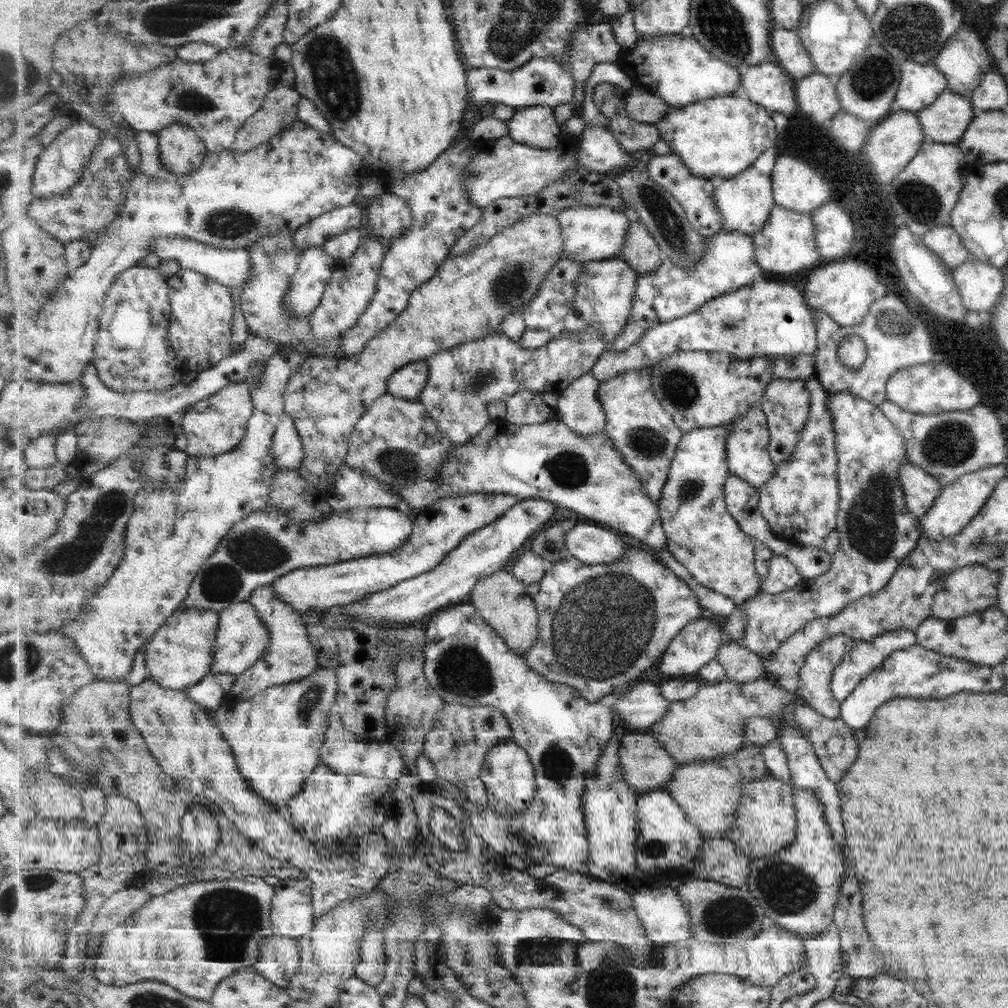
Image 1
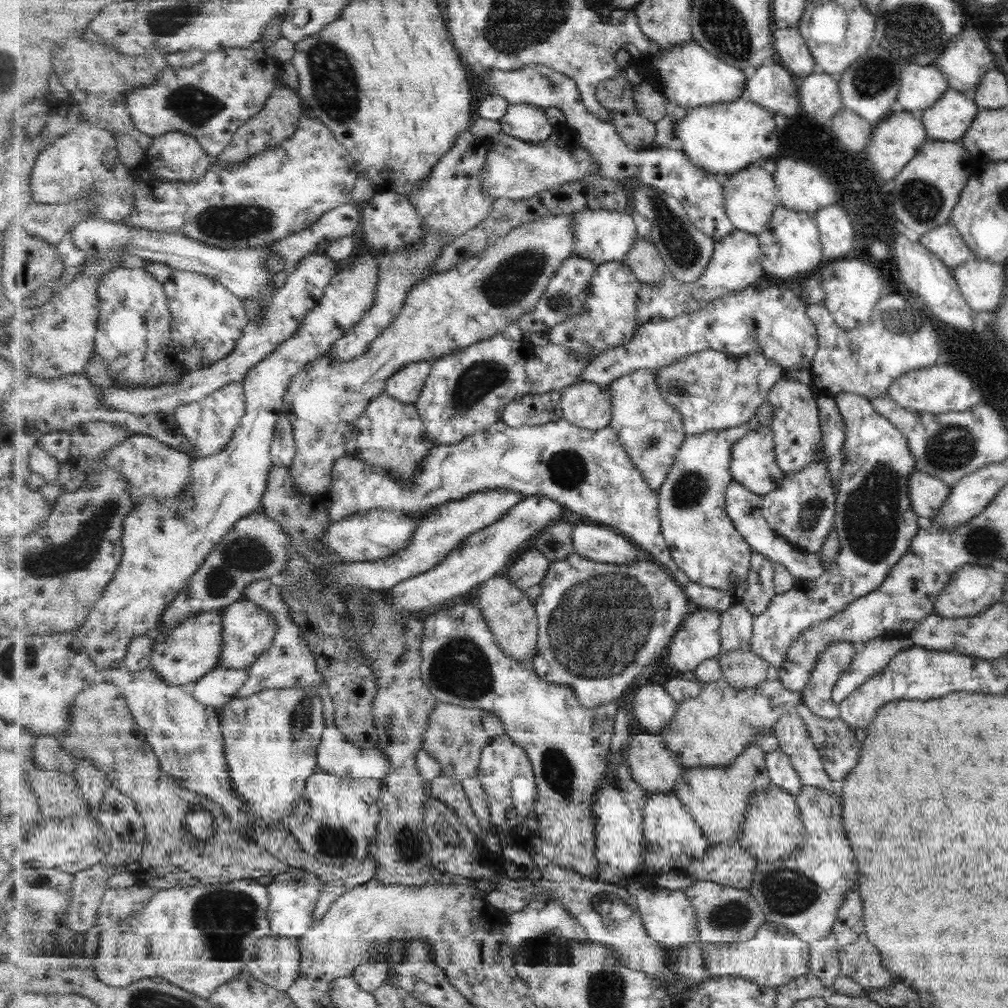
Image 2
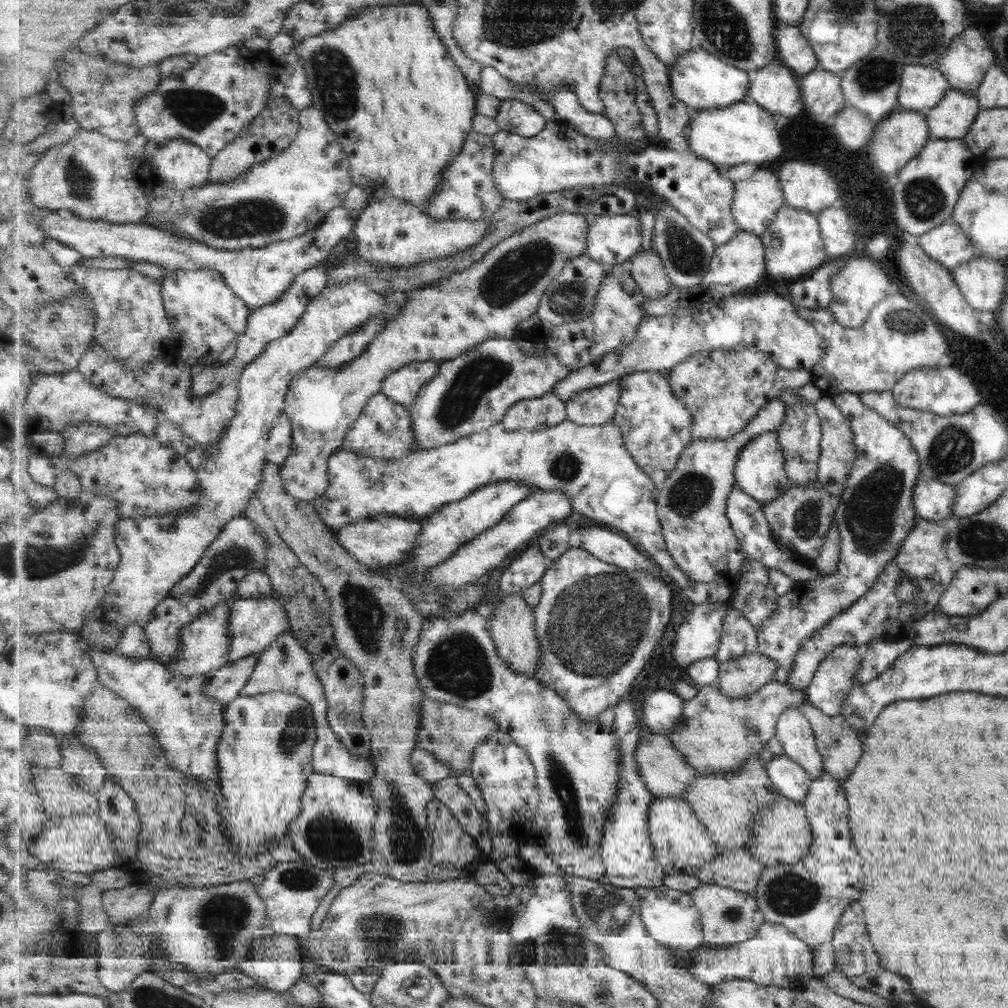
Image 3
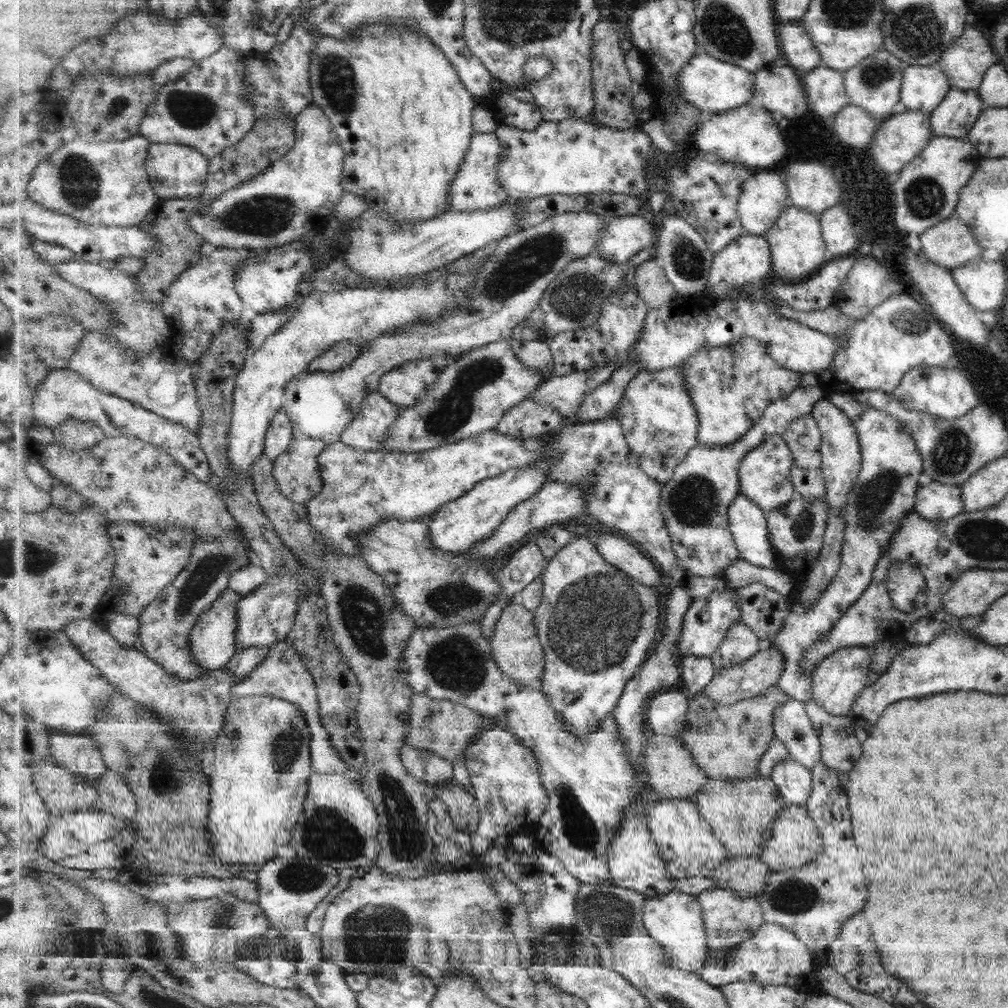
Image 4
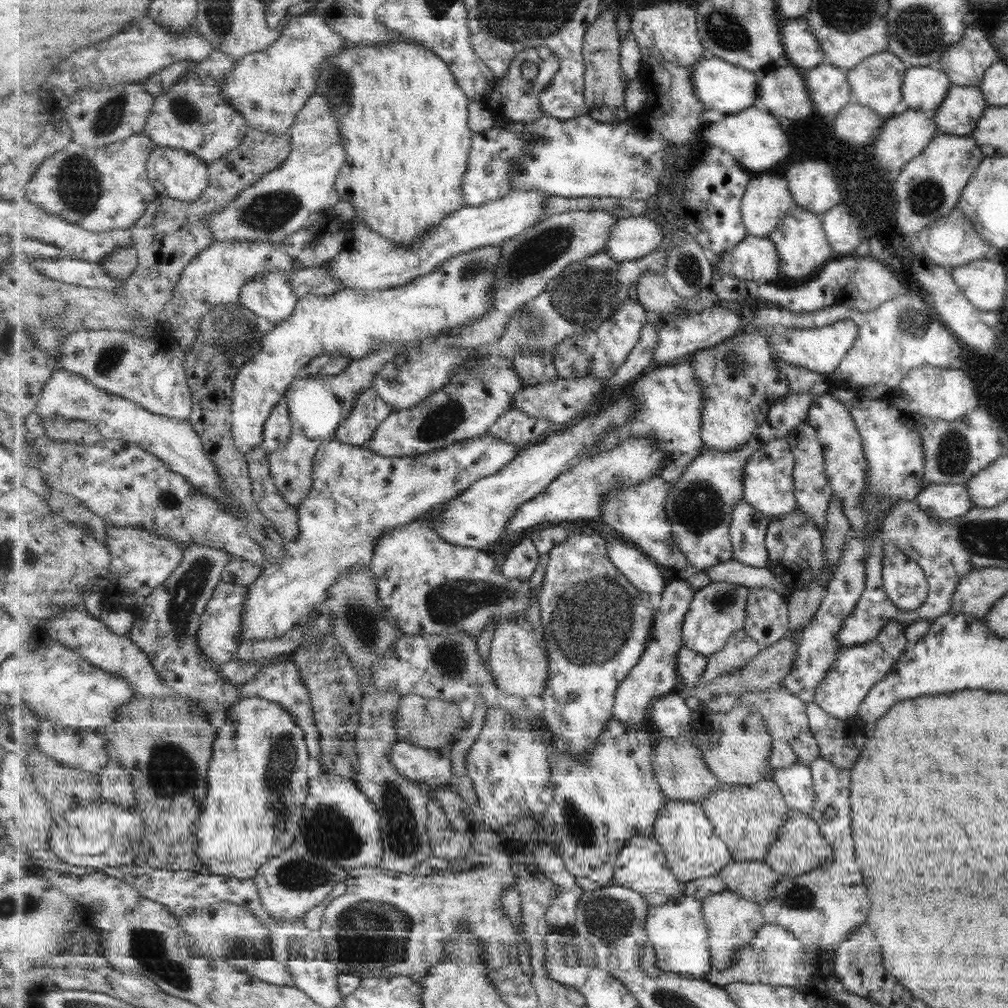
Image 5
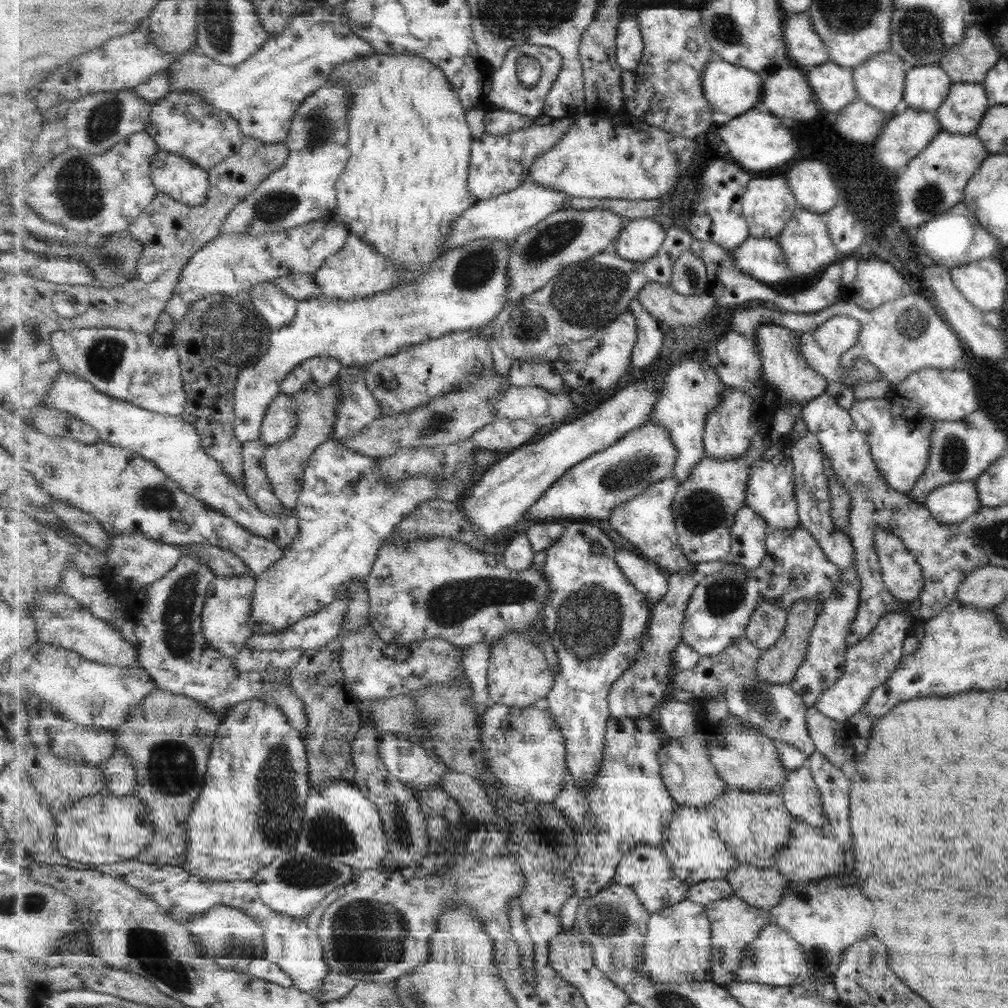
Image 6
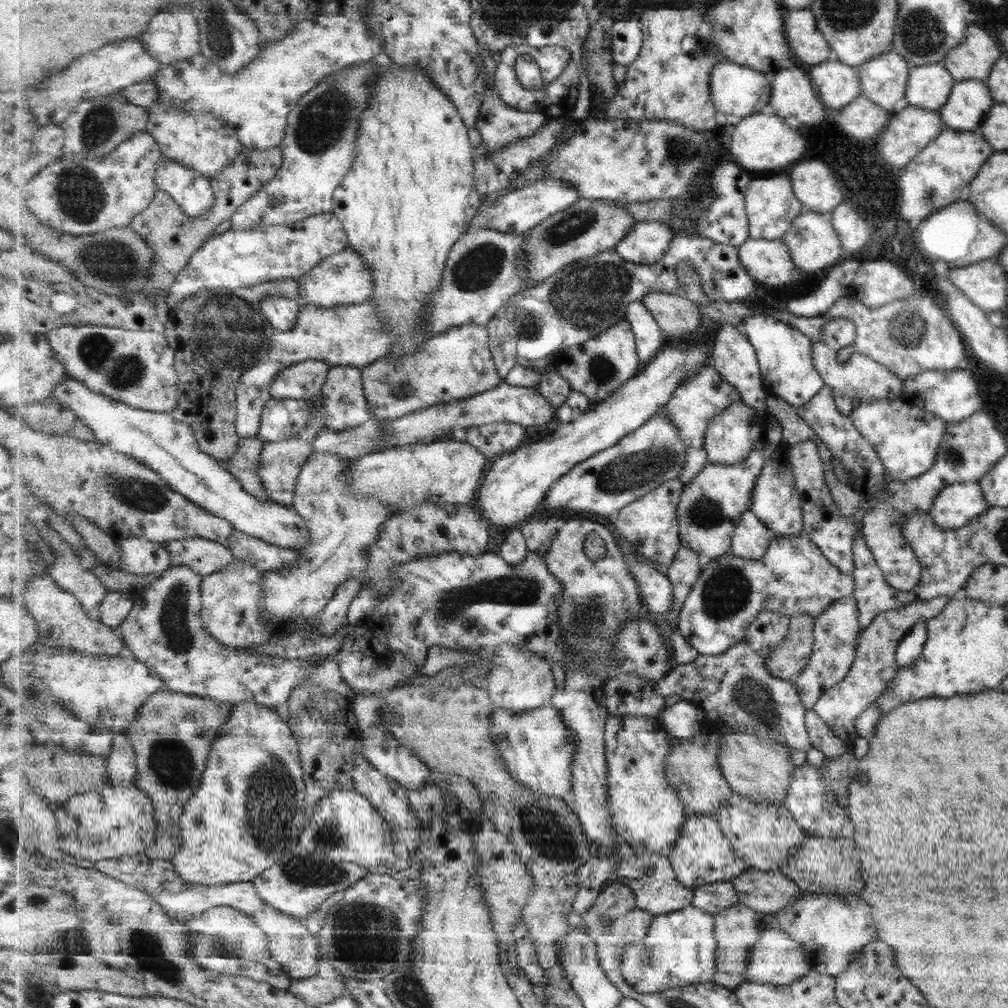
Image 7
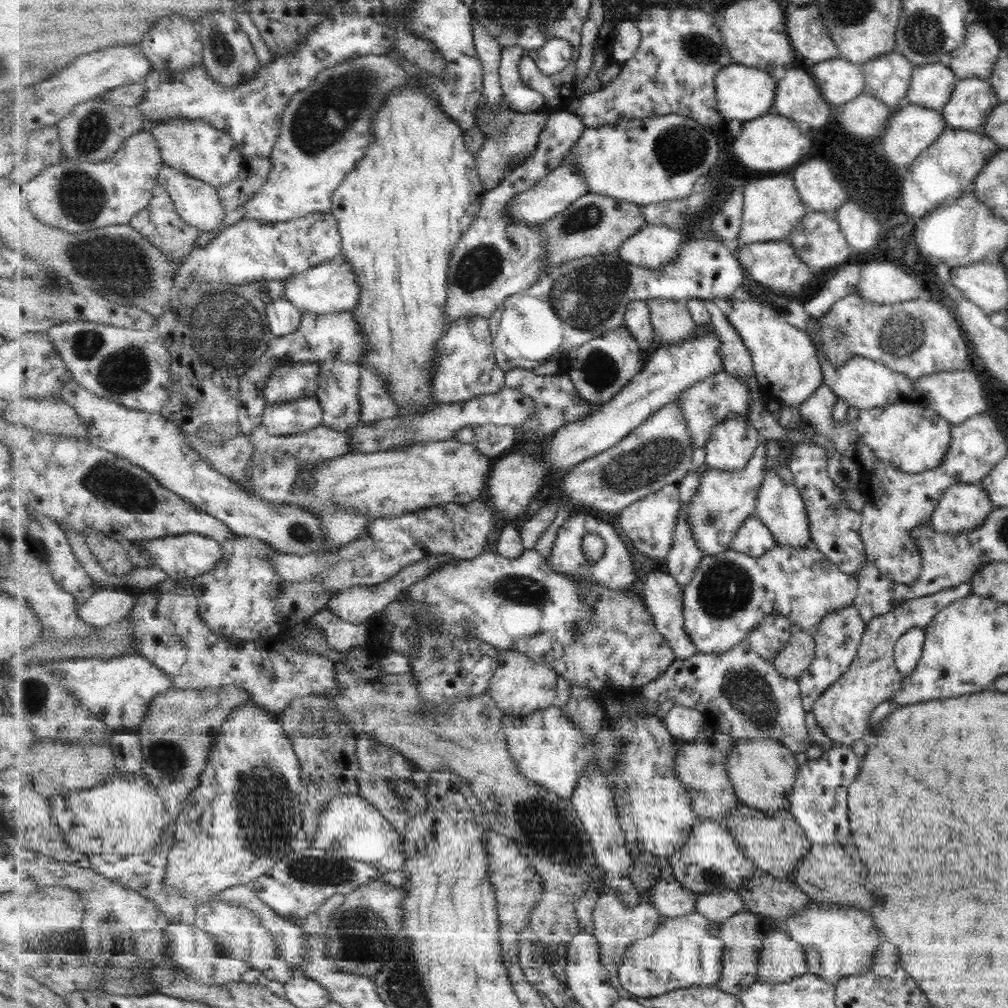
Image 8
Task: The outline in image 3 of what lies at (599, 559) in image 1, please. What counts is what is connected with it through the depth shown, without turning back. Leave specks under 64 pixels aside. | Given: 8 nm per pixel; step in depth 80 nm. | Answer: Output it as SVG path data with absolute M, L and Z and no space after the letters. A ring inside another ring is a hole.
M581 528L580 547L603 562L613 563L627 571L649 570L645 556L635 548L626 536L610 528Z

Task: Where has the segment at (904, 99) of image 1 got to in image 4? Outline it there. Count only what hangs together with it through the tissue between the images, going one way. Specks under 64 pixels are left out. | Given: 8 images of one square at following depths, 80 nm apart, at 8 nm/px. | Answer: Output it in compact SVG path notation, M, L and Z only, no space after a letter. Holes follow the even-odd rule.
M907 66L902 71L899 102L928 116L950 89L945 74L933 66Z

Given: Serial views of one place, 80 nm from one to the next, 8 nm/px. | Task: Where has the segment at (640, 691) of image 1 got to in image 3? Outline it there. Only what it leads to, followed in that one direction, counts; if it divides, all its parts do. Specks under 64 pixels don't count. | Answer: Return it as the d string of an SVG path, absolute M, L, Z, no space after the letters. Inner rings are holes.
M653 690L647 694L643 706L643 720L651 732L670 737L674 733L677 721L684 714L684 698L675 691Z

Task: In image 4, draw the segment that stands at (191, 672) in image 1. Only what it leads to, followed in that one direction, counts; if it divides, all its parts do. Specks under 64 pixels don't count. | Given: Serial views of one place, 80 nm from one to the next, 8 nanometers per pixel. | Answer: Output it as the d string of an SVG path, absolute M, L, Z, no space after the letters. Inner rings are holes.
M229 587L215 602L212 602L212 609L201 616L193 627L190 636L192 653L204 670L223 669L236 656L236 652L238 651L236 637L238 631L237 604L242 597L242 594Z

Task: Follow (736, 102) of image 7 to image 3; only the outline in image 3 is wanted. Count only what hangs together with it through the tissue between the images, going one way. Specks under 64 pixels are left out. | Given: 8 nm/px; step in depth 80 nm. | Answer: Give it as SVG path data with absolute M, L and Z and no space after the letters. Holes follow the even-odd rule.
M693 48L689 53L683 55L673 68L670 68L672 87L674 93L681 102L687 103L694 109L727 108L741 102L748 96L750 89L749 76L747 72L739 67L730 66L719 58L709 54L707 50Z

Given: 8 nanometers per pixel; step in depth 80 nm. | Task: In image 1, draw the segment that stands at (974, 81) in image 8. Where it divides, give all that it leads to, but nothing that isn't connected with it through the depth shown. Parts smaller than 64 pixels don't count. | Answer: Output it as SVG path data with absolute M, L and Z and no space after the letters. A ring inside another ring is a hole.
M947 88L915 116L926 140L955 145L972 119L973 109L969 101Z

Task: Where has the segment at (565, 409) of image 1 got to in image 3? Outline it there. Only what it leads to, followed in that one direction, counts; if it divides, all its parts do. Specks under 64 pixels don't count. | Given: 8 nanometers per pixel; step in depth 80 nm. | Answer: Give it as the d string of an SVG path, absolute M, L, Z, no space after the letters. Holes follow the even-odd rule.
M622 379L576 394L566 403L567 419L583 426L601 426L613 421L622 395Z

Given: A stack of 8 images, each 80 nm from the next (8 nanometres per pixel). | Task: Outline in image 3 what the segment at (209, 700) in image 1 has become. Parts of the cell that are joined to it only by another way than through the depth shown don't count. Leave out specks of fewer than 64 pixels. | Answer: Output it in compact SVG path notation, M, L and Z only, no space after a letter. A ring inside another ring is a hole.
M260 654L251 655L229 663L210 673L204 693L227 706L245 688L254 673Z

